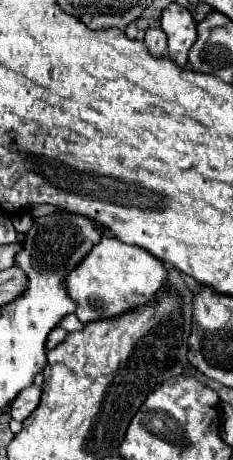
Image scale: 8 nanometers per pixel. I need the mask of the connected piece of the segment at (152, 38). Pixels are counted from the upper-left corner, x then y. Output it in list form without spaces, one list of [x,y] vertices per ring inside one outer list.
[[[148,27],[144,41],[146,41],[146,45],[148,45],[148,49],[150,49],[152,55],[164,55],[166,53],[168,45],[166,45],[166,33],[162,29]]]

